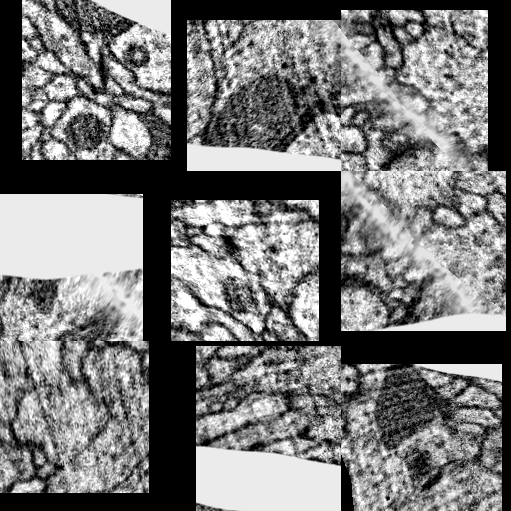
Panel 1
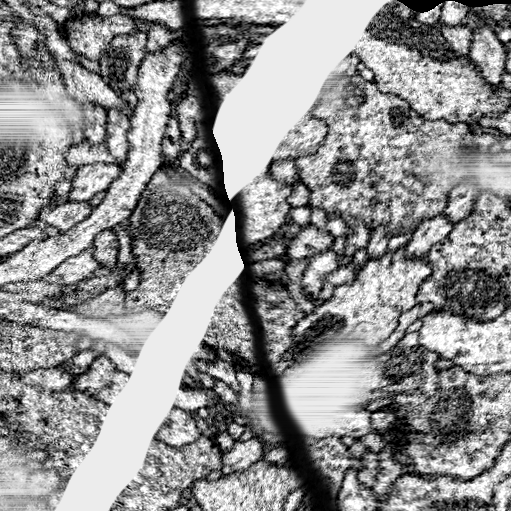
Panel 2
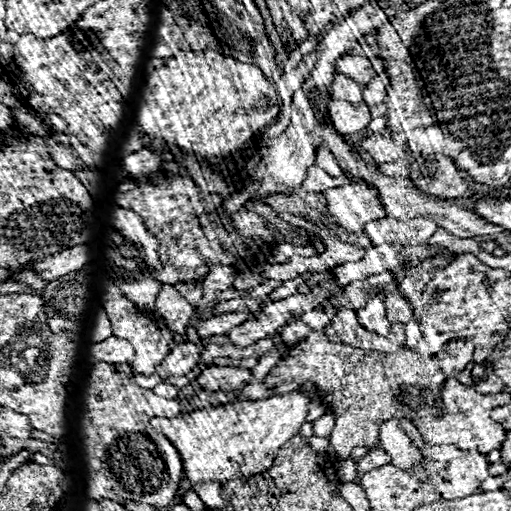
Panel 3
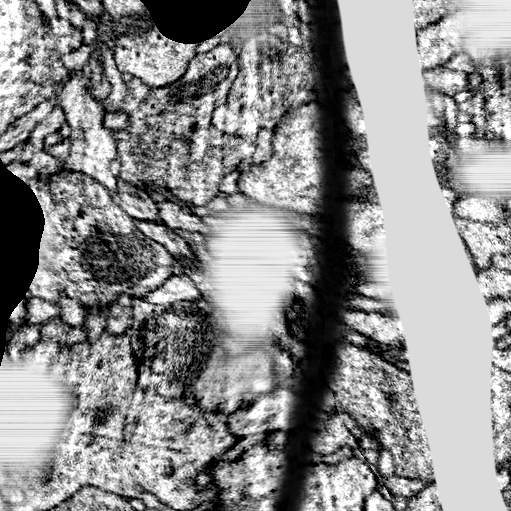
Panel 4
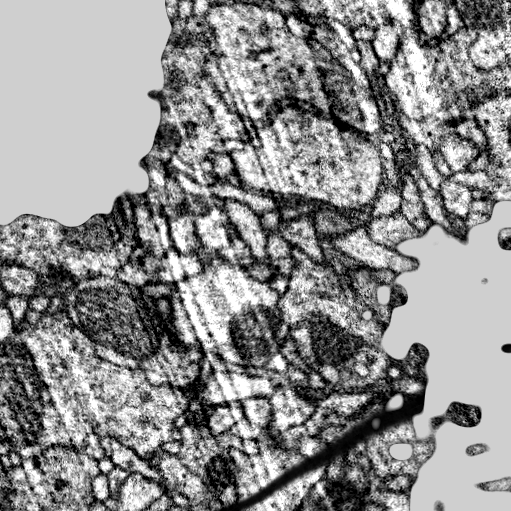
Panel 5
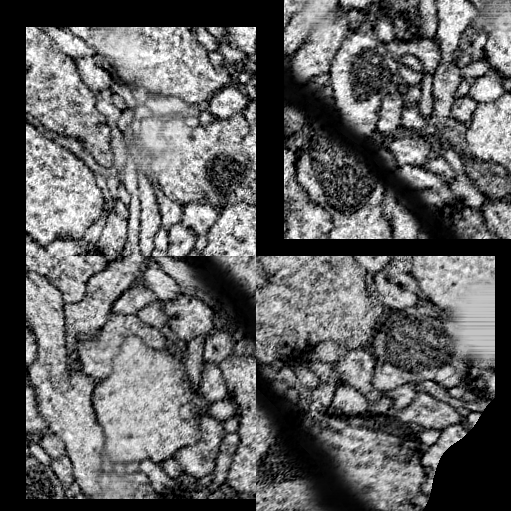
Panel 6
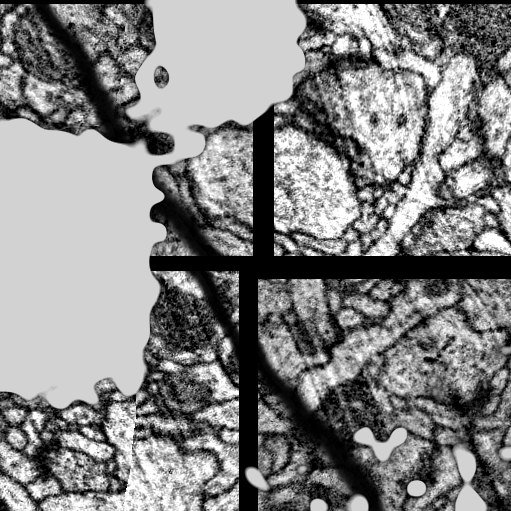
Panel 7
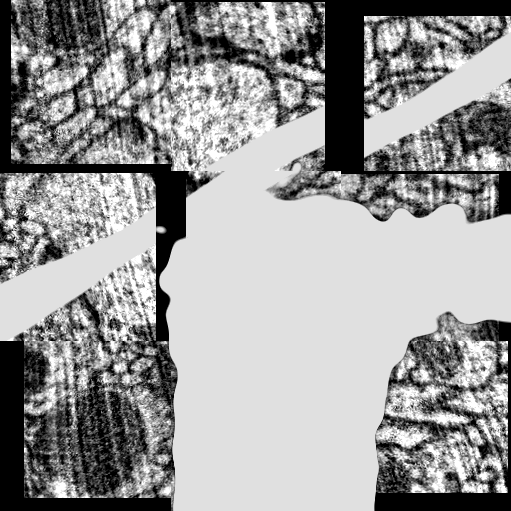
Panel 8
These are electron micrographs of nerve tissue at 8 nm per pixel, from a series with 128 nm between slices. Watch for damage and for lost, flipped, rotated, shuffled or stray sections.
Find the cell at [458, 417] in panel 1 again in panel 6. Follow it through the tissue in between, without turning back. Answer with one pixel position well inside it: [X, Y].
[150, 218]

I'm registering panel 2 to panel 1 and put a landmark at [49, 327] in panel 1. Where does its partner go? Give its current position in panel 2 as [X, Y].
[353, 127]

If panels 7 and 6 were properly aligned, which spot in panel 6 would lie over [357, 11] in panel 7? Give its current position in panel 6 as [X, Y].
[124, 52]

